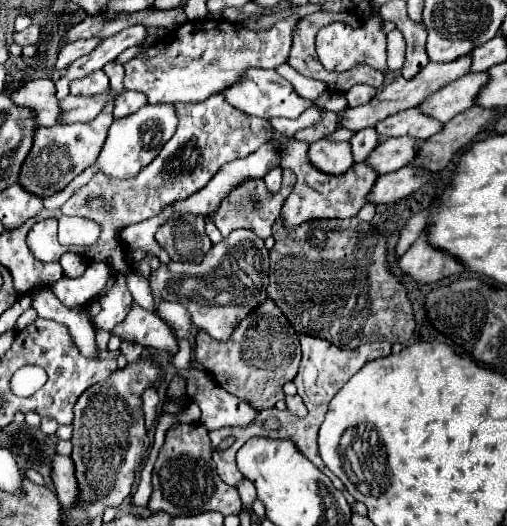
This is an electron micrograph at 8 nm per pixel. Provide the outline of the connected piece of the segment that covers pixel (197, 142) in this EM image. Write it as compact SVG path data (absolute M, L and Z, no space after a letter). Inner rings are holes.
M212 95L200 103L178 103L176 109L180 115L176 135L162 147L160 155L144 171L140 171L132 179L116 179L104 173L96 173L96 177L90 183L76 189L74 195L62 205L64 215L88 217L102 225L102 235L98 243L90 249L84 249L82 253L88 261L104 261L110 269L110 279L106 287L98 297L90 301L100 303L102 307L98 315L88 317L94 329L110 331L112 327L122 323L132 309L132 295L126 287L126 275L132 273L132 265L126 263L126 251L122 251L120 231L132 223L150 219L170 203L182 201L192 193L200 191L220 171L222 165L254 153L260 145L264 145L270 139L272 133L272 125L266 119L244 115L242 111L234 109L226 99L222 99L222 95ZM98 197L112 209L90 209L88 201ZM116 279L118 285L114 285Z

